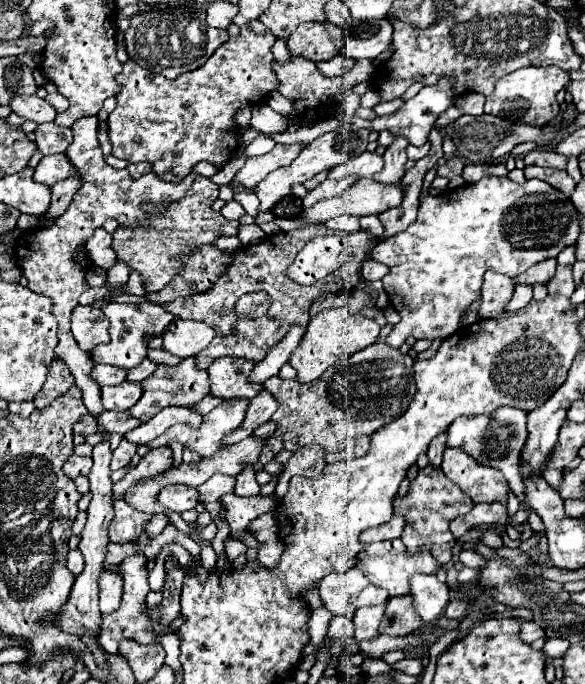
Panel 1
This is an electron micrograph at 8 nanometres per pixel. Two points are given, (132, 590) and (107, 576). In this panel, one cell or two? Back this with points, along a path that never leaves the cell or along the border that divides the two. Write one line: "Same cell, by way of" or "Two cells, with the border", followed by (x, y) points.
Two cells, with the border (102, 615), (114, 612), (120, 606), (122, 594), (122, 578), (120, 574)

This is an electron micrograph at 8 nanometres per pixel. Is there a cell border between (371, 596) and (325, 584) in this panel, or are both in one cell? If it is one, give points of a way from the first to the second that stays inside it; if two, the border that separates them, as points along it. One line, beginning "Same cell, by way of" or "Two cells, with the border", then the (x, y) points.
Two cells, with the border (350, 603), (352, 595), (356, 595), (356, 593), (361, 592), (361, 590), (364, 590), (365, 588), (367, 588), (367, 586), (370, 585)

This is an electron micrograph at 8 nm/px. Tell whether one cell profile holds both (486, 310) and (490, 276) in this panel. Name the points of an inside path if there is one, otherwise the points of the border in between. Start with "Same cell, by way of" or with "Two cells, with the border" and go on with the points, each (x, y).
Same cell, by way of (497, 303)

